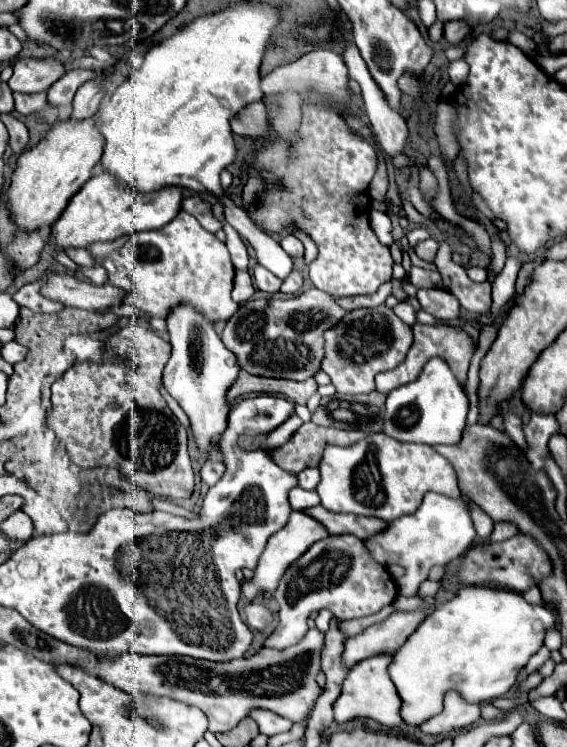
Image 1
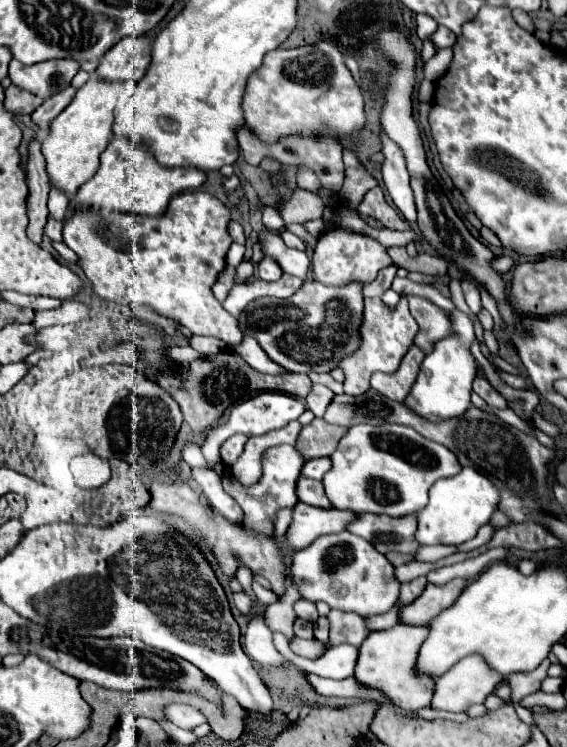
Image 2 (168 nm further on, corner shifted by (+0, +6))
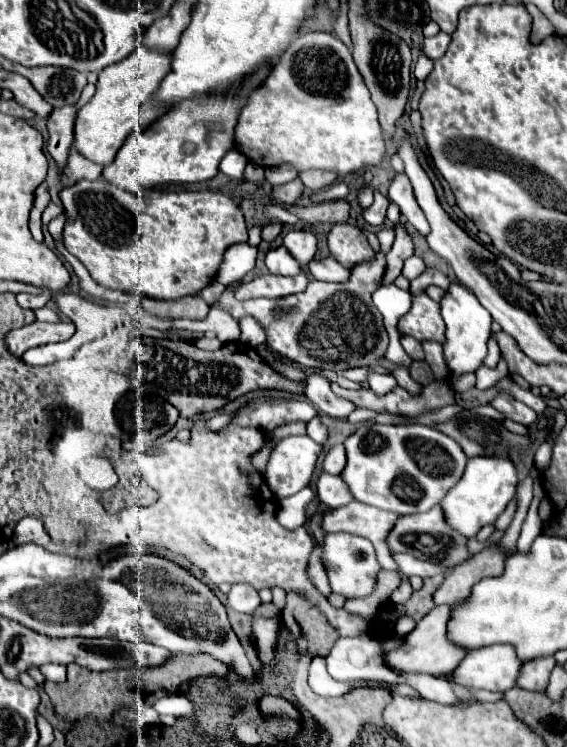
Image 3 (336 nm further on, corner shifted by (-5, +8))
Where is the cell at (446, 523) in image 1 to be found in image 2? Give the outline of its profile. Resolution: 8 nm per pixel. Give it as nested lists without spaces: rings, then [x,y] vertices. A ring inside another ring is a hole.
[[[466,466],[460,470],[460,474],[444,478],[432,486],[428,506],[418,512],[416,540],[420,544],[462,544],[466,540],[472,540],[478,528],[488,524],[490,516],[498,508],[498,502],[498,488],[472,466]]]

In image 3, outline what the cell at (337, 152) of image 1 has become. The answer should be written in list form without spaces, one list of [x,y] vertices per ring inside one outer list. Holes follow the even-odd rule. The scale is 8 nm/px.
[[[350,224],[334,226],[327,236],[329,254],[345,264],[345,268],[353,268],[361,264],[361,260],[373,260],[373,248],[367,242],[367,236]]]

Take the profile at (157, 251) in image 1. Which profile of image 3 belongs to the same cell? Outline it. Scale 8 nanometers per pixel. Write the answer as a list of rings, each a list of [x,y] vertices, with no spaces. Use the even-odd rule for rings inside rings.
[[[79,180],[73,186],[63,188],[59,196],[67,216],[63,228],[65,248],[81,260],[97,284],[125,294],[141,294],[157,300],[195,296],[215,278],[225,250],[235,242],[247,240],[247,224],[241,206],[221,192],[181,190],[135,196],[105,180]]]

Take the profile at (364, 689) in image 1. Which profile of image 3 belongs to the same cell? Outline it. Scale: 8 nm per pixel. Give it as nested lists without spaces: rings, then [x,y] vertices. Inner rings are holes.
[[[435,606],[425,618],[417,622],[417,626],[403,638],[401,646],[395,650],[385,652],[385,662],[401,674],[431,674],[431,676],[445,676],[447,672],[453,672],[457,664],[465,658],[467,650],[459,648],[457,644],[449,642],[447,632],[447,620],[449,620],[451,606]]]

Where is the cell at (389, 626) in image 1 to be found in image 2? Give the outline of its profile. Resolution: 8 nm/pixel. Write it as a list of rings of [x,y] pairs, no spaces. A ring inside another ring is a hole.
[[[454,578],[446,584],[426,584],[420,598],[404,606],[404,610],[400,612],[400,622],[412,624],[412,626],[428,624],[442,610],[452,606],[466,586],[468,586],[466,578]]]

